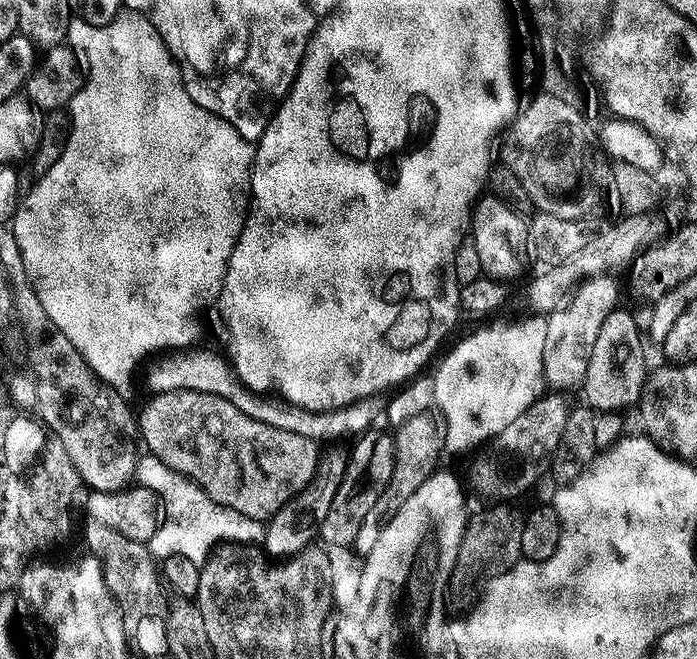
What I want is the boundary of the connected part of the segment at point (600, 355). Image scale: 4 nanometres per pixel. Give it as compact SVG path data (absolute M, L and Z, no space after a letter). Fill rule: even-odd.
M621 310L610 312L598 330L598 336L590 350L589 365L586 366L586 374L582 385L584 392L583 403L596 412L619 413L622 408L628 408L640 399L640 391L644 388L646 379L646 367L644 368L644 356L640 353L640 328L632 316L627 316Z

